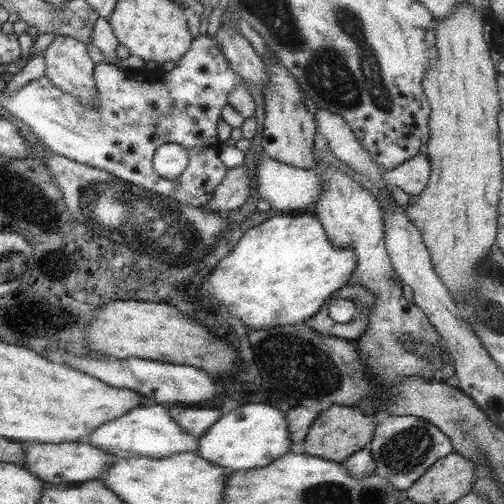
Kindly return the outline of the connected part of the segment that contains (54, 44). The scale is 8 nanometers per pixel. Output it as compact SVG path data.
M55 35L43 54L47 78L52 79L67 94L79 98L83 104L87 106L99 104L99 99L97 99L97 94L99 94L97 92L97 82L93 78L93 72L95 72L97 64L91 60L91 54L89 54L89 50L87 50L84 42L69 35Z

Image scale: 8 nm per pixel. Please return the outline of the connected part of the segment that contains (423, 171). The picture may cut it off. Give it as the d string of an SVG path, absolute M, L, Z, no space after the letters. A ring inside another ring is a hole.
M418 152L415 157L409 158L395 168L391 170L380 168L380 171L383 184L387 184L388 188L395 186L401 188L405 194L414 196L425 189L431 166L426 155Z

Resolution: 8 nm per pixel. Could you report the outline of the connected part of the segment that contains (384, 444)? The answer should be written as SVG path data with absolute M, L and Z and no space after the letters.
M390 415L376 425L367 447L375 464L374 473L379 478L385 478L397 490L408 489L423 473L454 449L448 436L424 418L397 415Z

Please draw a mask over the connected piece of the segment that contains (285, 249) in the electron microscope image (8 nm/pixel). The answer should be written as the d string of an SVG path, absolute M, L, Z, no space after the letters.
M291 212L274 215L247 229L227 255L217 262L209 276L203 280L197 292L197 302L201 308L211 310L213 314L219 306L223 306L223 310L247 326L247 330L263 331L272 327L308 323L331 294L348 284L355 268L353 250L332 246L316 216Z

